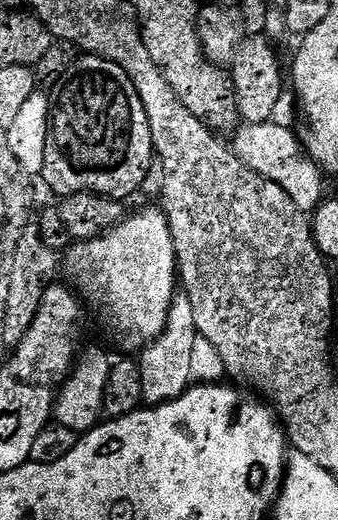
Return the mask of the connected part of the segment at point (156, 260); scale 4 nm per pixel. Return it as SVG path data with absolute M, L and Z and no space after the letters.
M162 209L143 210L140 214L124 217L118 226L100 238L90 238L87 242L76 241L75 247L65 258L65 270L72 278L74 289L99 313L99 318L115 334L123 334L119 338L119 346L123 350L142 351L147 343L163 333L169 308L177 296L177 267L175 265L175 249L173 236L169 232L169 224Z

